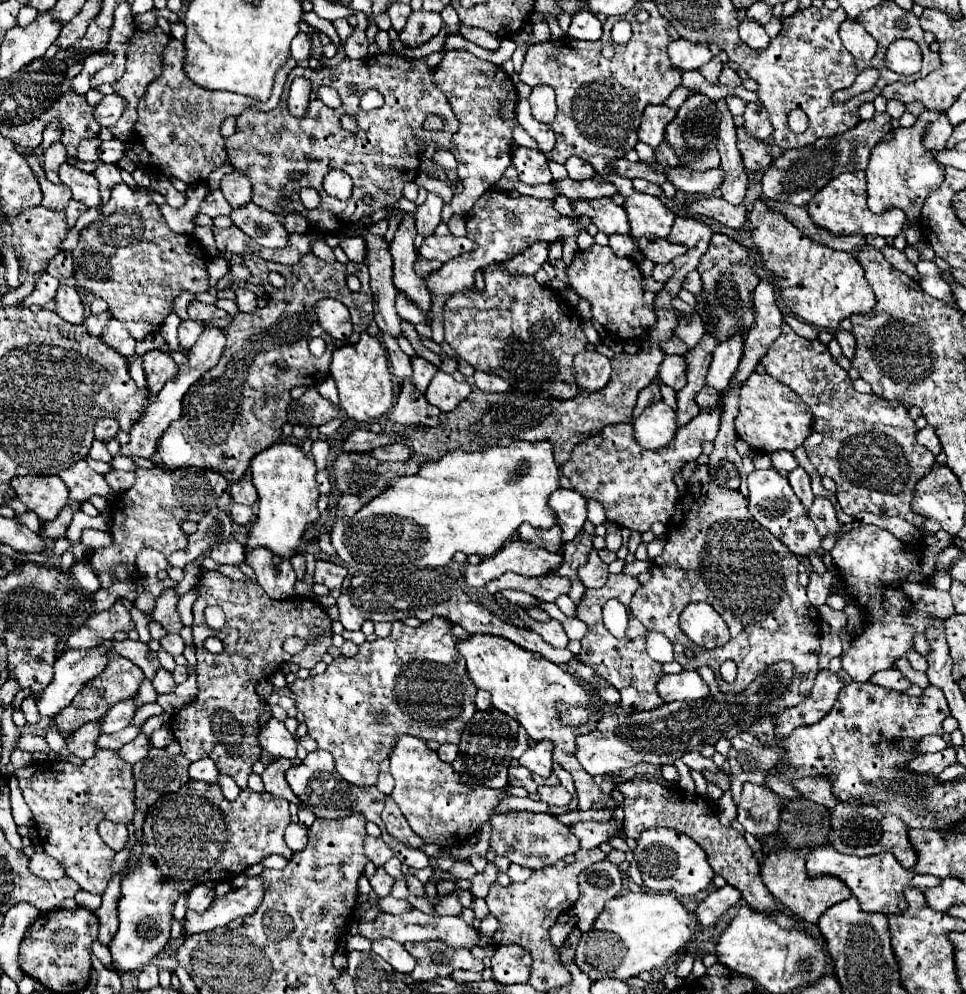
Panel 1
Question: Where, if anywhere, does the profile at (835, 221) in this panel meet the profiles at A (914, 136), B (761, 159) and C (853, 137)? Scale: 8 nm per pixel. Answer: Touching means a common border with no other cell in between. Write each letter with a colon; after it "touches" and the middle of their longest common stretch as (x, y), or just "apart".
A: touches (886, 208)
B: apart
C: touches (829, 182)

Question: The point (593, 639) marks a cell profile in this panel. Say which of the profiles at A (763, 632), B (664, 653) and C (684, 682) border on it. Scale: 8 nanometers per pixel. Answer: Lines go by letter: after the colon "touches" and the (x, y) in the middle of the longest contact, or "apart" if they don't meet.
A: touches (639, 620)
B: touches (647, 651)
C: touches (657, 689)

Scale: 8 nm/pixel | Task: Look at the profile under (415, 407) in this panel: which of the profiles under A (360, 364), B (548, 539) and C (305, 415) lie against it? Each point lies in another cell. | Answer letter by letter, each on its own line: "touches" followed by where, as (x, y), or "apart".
A: touches (392, 404)
B: apart
C: apart

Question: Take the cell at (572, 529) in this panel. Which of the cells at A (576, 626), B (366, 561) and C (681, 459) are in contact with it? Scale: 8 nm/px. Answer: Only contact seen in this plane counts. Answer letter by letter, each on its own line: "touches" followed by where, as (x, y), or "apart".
A: apart
B: touches (552, 506)
C: touches (579, 492)

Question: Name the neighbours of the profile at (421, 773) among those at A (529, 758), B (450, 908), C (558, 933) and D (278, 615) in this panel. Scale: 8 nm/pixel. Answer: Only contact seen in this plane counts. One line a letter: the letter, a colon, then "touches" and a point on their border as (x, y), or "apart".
A: apart
B: apart
C: apart
D: apart

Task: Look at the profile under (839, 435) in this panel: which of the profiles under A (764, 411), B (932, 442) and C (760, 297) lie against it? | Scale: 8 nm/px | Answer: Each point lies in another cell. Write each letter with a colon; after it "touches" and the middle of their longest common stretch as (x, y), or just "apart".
A: touches (799, 398)
B: touches (922, 444)
C: touches (772, 342)

